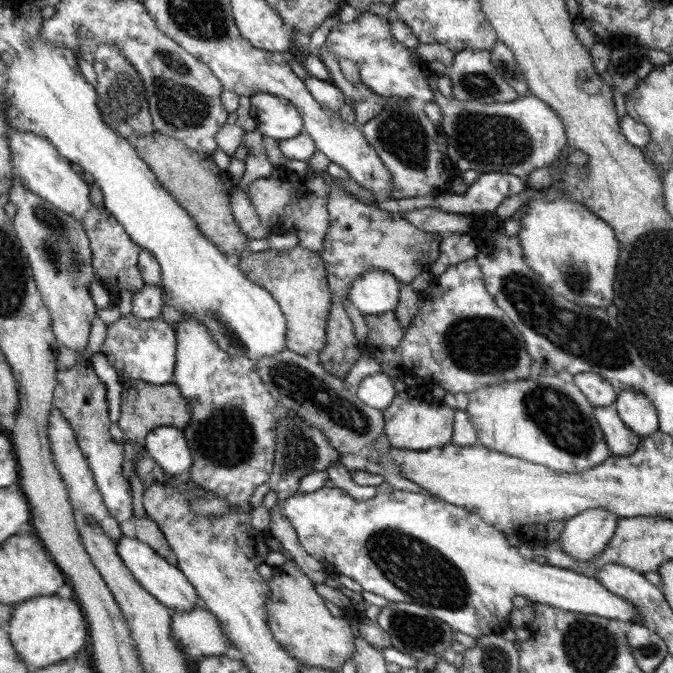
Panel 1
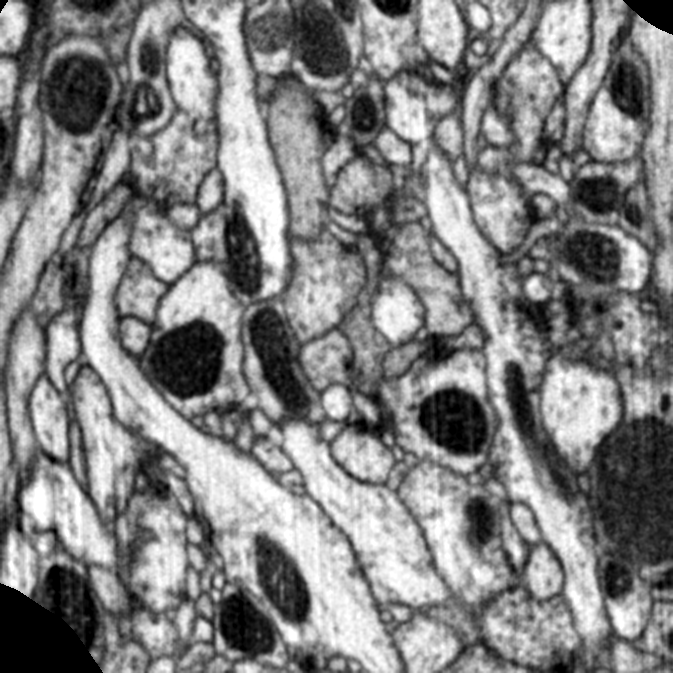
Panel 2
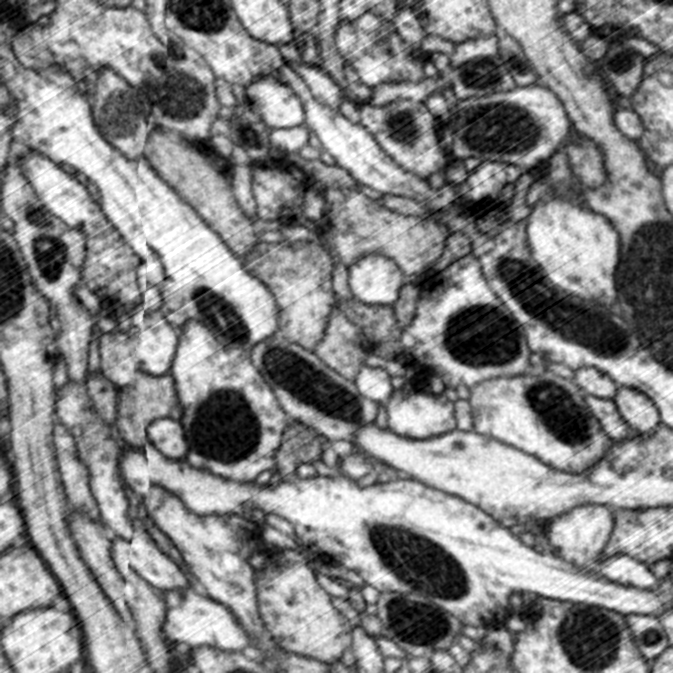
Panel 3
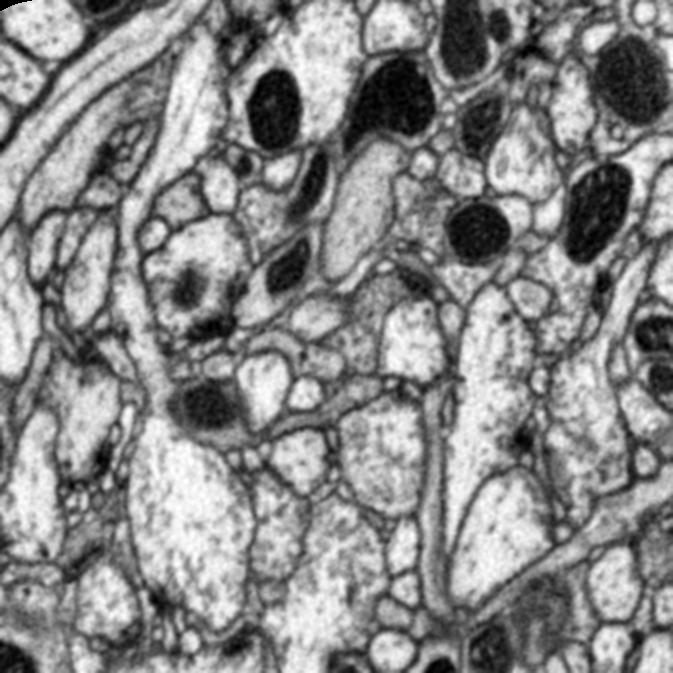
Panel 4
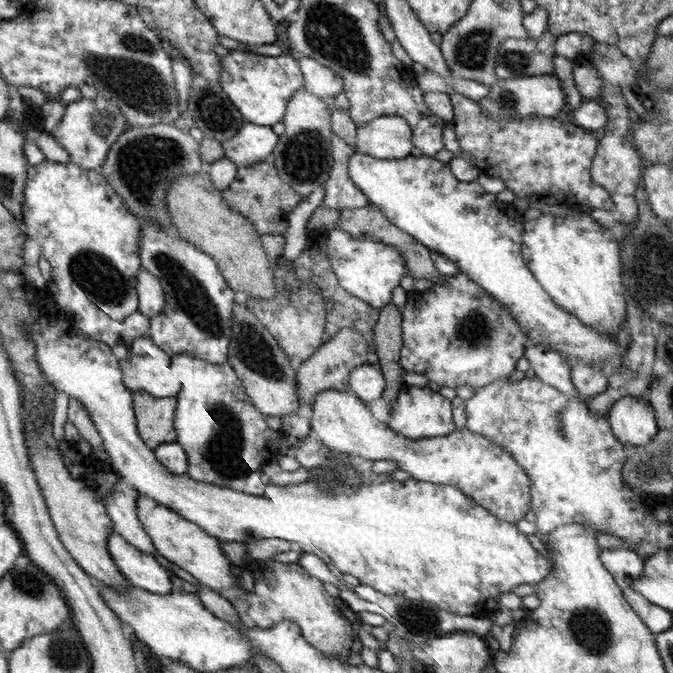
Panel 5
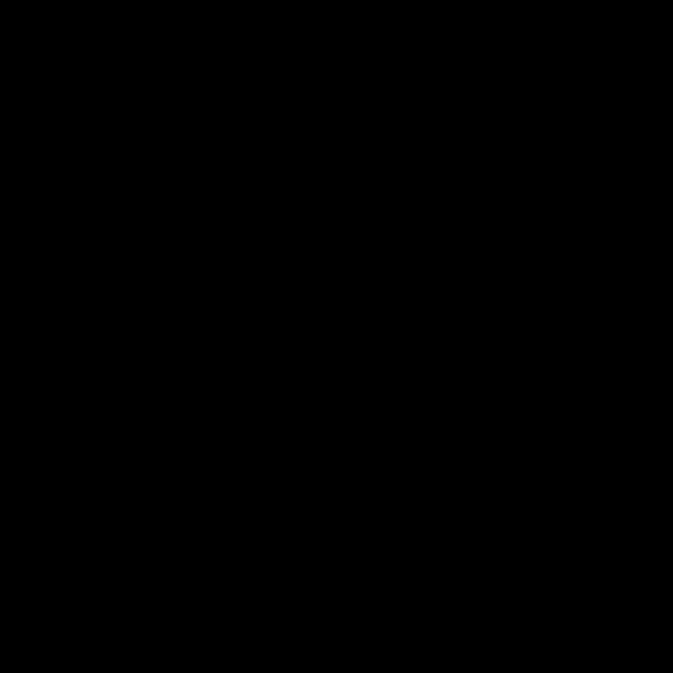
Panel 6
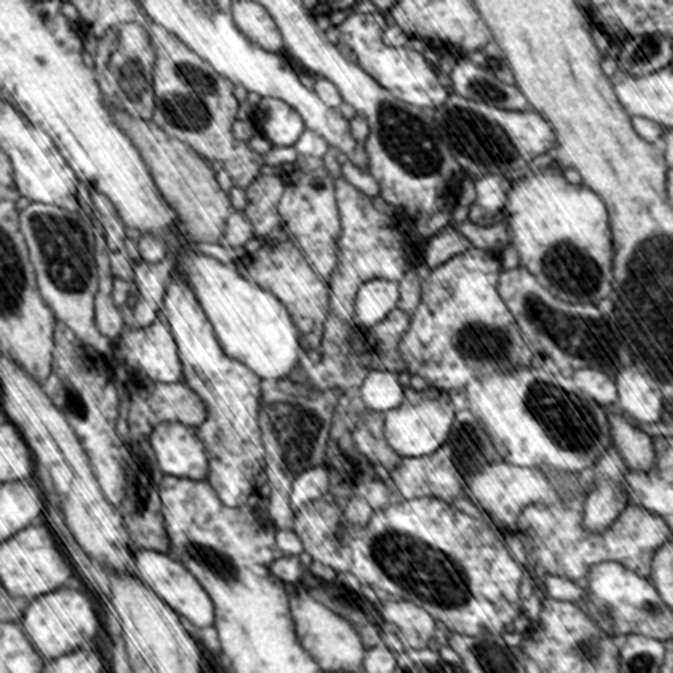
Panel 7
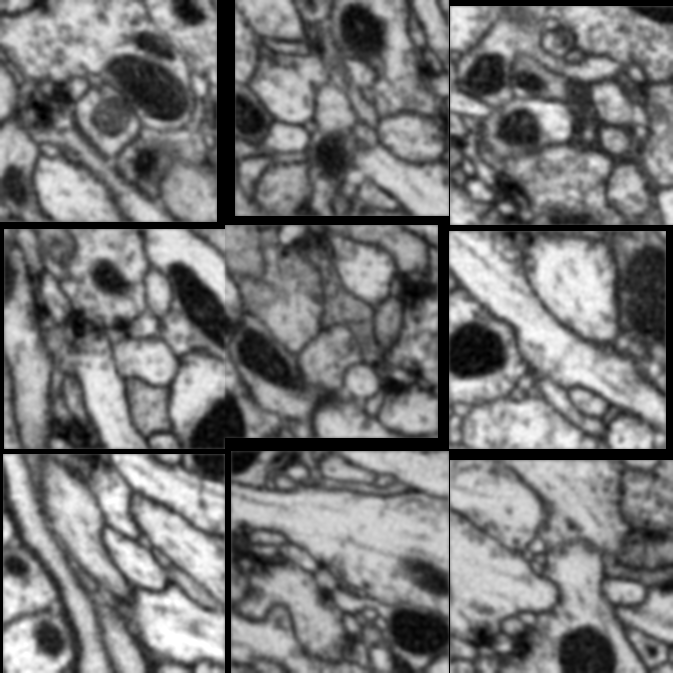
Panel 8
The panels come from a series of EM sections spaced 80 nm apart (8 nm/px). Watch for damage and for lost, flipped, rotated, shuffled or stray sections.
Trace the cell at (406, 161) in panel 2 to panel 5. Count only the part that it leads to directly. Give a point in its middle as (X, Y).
(254, 144)

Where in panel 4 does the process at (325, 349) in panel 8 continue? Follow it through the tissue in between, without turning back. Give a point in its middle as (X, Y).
(306, 361)

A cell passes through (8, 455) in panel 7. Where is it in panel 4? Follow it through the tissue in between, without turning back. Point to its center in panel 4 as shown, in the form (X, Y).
(9, 72)

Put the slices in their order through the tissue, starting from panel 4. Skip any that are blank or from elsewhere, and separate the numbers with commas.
4, 5, 8, 2, 3, 1, 7

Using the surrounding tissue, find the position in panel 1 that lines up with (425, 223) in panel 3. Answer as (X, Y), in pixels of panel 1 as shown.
(424, 232)

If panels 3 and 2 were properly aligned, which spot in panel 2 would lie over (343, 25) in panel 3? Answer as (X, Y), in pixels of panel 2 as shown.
(503, 84)

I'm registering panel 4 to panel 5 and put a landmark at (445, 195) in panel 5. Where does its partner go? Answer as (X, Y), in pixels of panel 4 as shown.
(509, 377)

